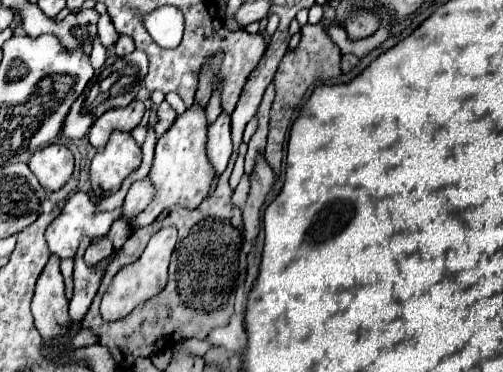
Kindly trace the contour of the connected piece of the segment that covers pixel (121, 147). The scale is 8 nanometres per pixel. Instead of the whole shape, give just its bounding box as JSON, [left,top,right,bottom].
[90,132,142,198]

